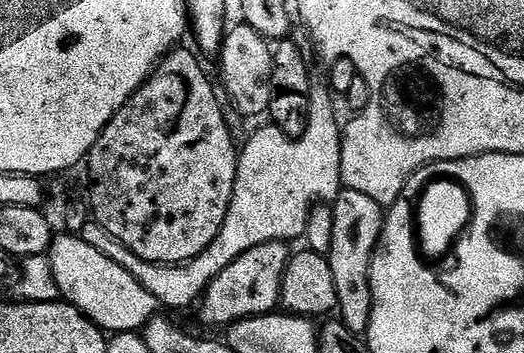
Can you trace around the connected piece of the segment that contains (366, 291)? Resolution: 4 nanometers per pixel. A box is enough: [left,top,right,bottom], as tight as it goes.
[329,189,384,336]

